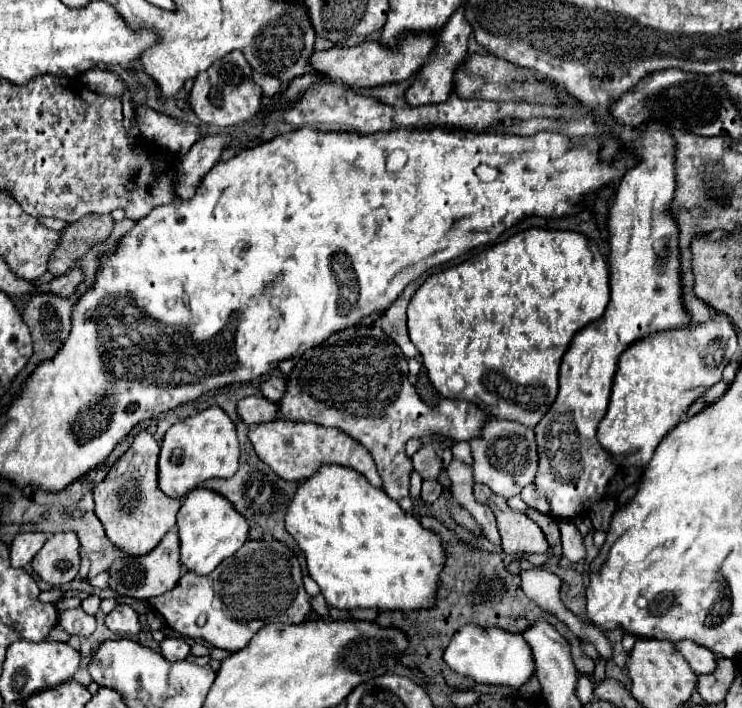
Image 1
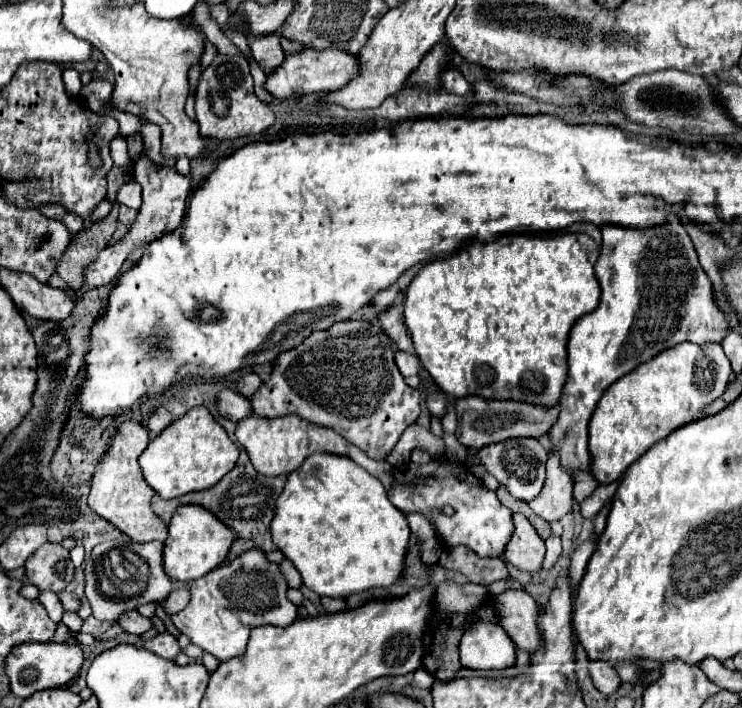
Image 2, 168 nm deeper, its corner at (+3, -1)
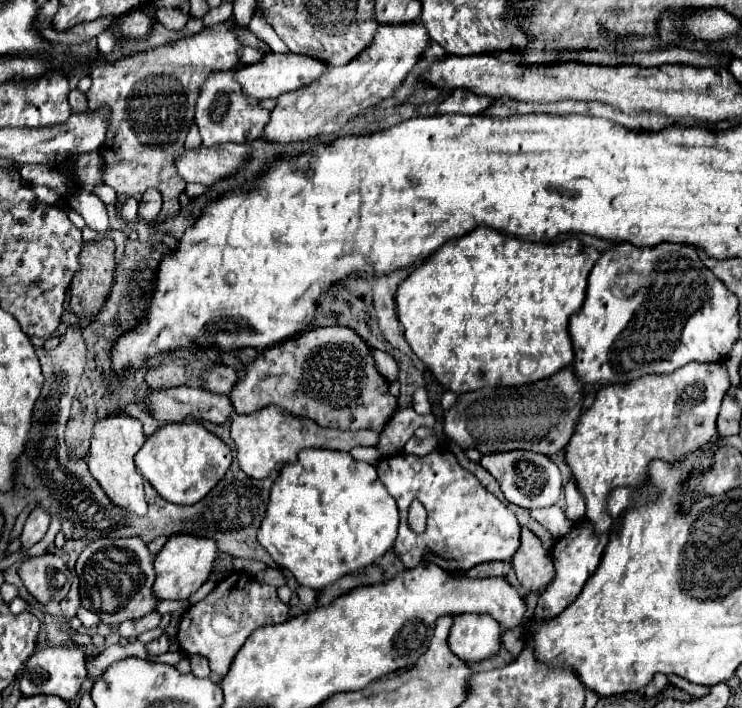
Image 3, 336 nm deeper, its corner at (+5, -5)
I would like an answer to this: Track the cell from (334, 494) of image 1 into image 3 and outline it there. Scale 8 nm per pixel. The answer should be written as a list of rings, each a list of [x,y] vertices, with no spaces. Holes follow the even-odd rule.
[[[301,449],[297,461],[285,463],[279,477],[271,485],[265,519],[261,521],[257,539],[279,567],[291,571],[301,585],[319,591],[343,575],[375,563],[385,551],[391,549],[397,537],[397,525],[397,503],[377,479],[373,465],[355,461],[351,453],[345,451]]]

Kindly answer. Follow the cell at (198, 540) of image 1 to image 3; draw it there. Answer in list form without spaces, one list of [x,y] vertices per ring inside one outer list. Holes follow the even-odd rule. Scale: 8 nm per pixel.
[[[173,535],[165,543],[165,547],[155,555],[155,583],[153,583],[153,595],[163,599],[187,599],[193,595],[207,579],[213,567],[213,561],[217,557],[217,545],[213,539],[197,539],[195,535]]]

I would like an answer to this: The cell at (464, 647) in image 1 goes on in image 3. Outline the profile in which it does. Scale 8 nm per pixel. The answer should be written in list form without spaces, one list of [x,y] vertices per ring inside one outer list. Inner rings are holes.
[[[463,613],[453,617],[447,643],[449,649],[463,661],[483,661],[499,651],[501,627],[491,615]]]

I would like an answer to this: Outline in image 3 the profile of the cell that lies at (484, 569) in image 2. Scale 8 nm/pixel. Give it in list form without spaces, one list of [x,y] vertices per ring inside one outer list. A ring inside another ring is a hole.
[[[489,561],[489,563],[475,565],[473,569],[467,571],[467,575],[469,577],[505,577],[509,569],[511,569],[509,561]]]

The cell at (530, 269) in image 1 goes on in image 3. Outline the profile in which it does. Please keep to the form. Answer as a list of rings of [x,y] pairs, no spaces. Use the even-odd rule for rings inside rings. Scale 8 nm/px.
[[[477,227],[477,231],[471,231],[469,235],[451,239],[449,243],[441,245],[425,263],[421,263],[397,289],[395,301],[397,301],[397,315],[401,325],[405,327],[405,339],[411,345],[413,353],[431,369],[431,373],[443,383],[447,389],[455,393],[467,393],[467,391],[477,391],[481,387],[513,387],[513,385],[523,385],[523,383],[533,383],[539,379],[545,379],[559,369],[567,367],[573,363],[573,345],[571,337],[567,331],[567,321],[573,313],[577,313],[585,301],[585,289],[587,289],[587,277],[589,271],[593,269],[595,261],[599,259],[599,251],[595,247],[583,245],[577,237],[571,237],[560,243],[533,243],[513,239],[507,235],[501,235],[489,227]]]

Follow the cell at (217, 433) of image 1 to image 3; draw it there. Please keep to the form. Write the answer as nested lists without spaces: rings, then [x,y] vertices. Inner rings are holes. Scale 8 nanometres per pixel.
[[[201,423],[163,425],[151,437],[147,437],[145,445],[135,455],[135,465],[165,501],[193,505],[201,501],[225,475],[231,465],[231,449]]]

